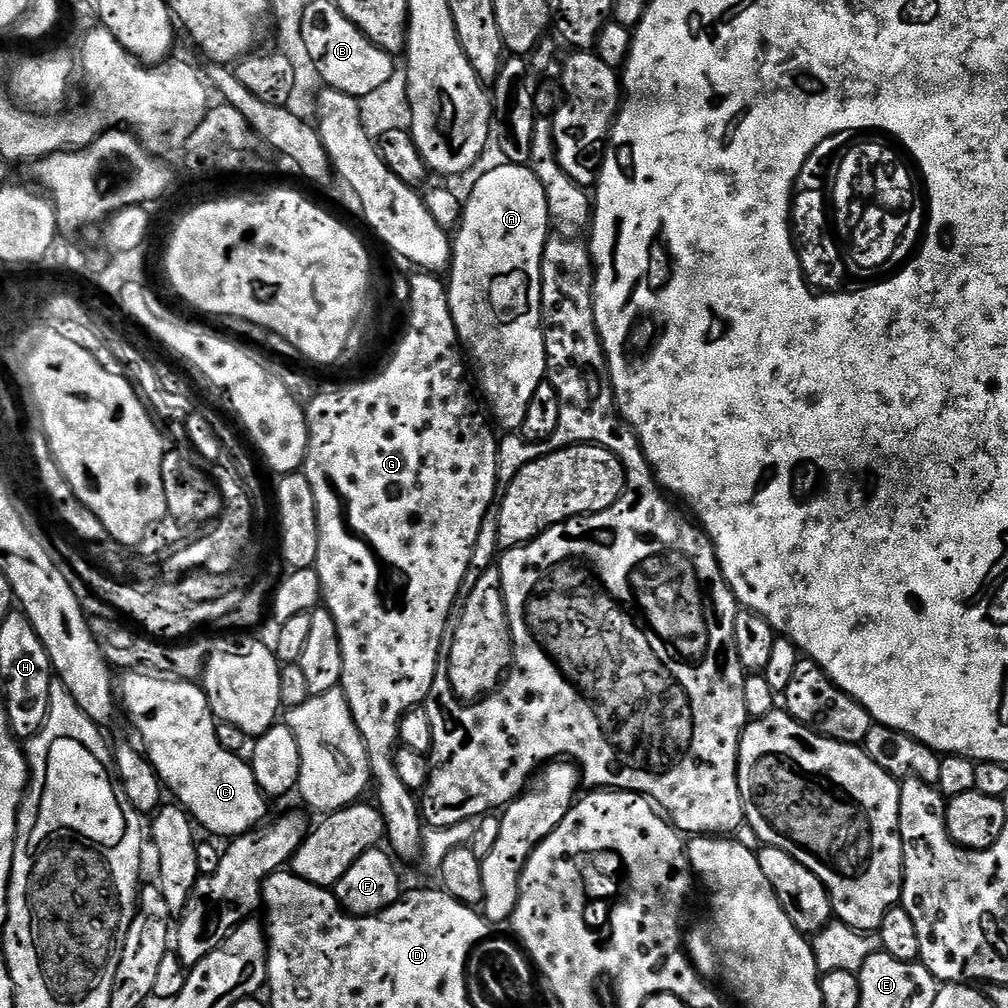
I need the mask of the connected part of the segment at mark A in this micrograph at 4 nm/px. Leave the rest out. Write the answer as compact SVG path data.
M500 162L497 168L492 168L489 172L484 172L480 176L480 181L472 188L468 200L463 201L460 214L460 225L454 229L455 235L451 237L452 242L452 262L446 272L446 287L448 290L448 305L450 314L454 318L456 333L460 339L463 351L467 359L476 367L476 376L480 379L480 388L484 391L483 403L488 403L487 411L491 419L504 427L504 430L519 430L522 422L526 422L526 409L530 407L530 398L534 398L534 390L545 383L548 375L548 359L546 358L546 346L544 345L544 326L540 318L540 307L542 306L542 254L550 235L550 217L547 206L546 192L542 184L532 172L531 168L522 164L510 164Z

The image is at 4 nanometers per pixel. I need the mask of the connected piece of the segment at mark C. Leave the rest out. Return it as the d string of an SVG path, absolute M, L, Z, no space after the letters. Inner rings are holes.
M128 670L123 673L124 681L119 681L118 684L118 696L122 701L122 708L128 711L128 716L132 719L132 724L136 727L136 732L138 735L144 739L144 744L142 743L143 751L146 753L149 762L154 766L154 770L160 776L160 783L164 785L165 789L169 793L172 792L176 795L175 803L179 807L183 808L185 812L188 813L189 817L197 825L200 824L208 832L213 832L216 836L228 836L227 838L235 838L241 836L243 832L249 832L251 828L260 828L261 825L269 819L268 816L268 804L270 804L269 797L264 795L264 791L258 786L258 782L254 778L252 773L252 765L243 755L227 752L227 750L222 746L222 742L218 742L218 734L216 733L217 719L212 715L210 706L208 705L208 699L204 693L203 687L199 683L190 680L181 680L179 678L165 678L160 674L149 674L144 670Z

